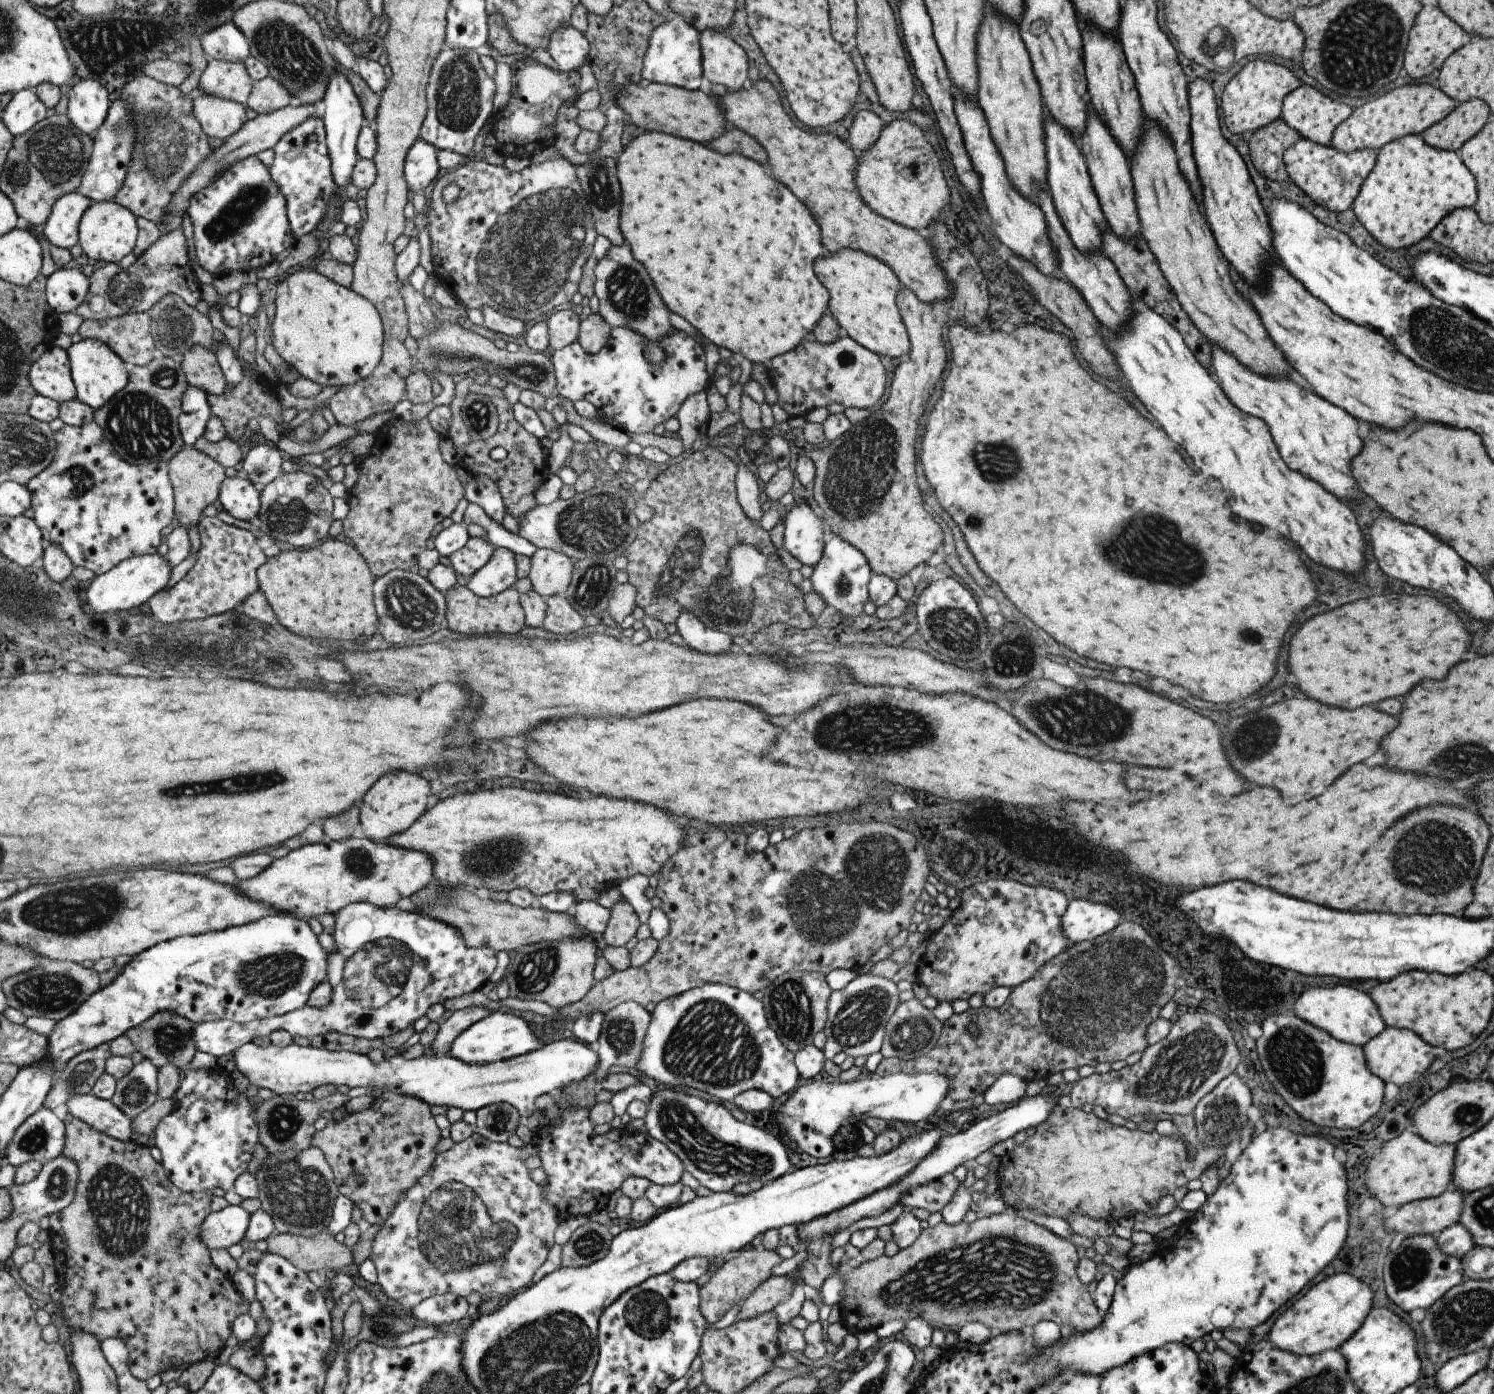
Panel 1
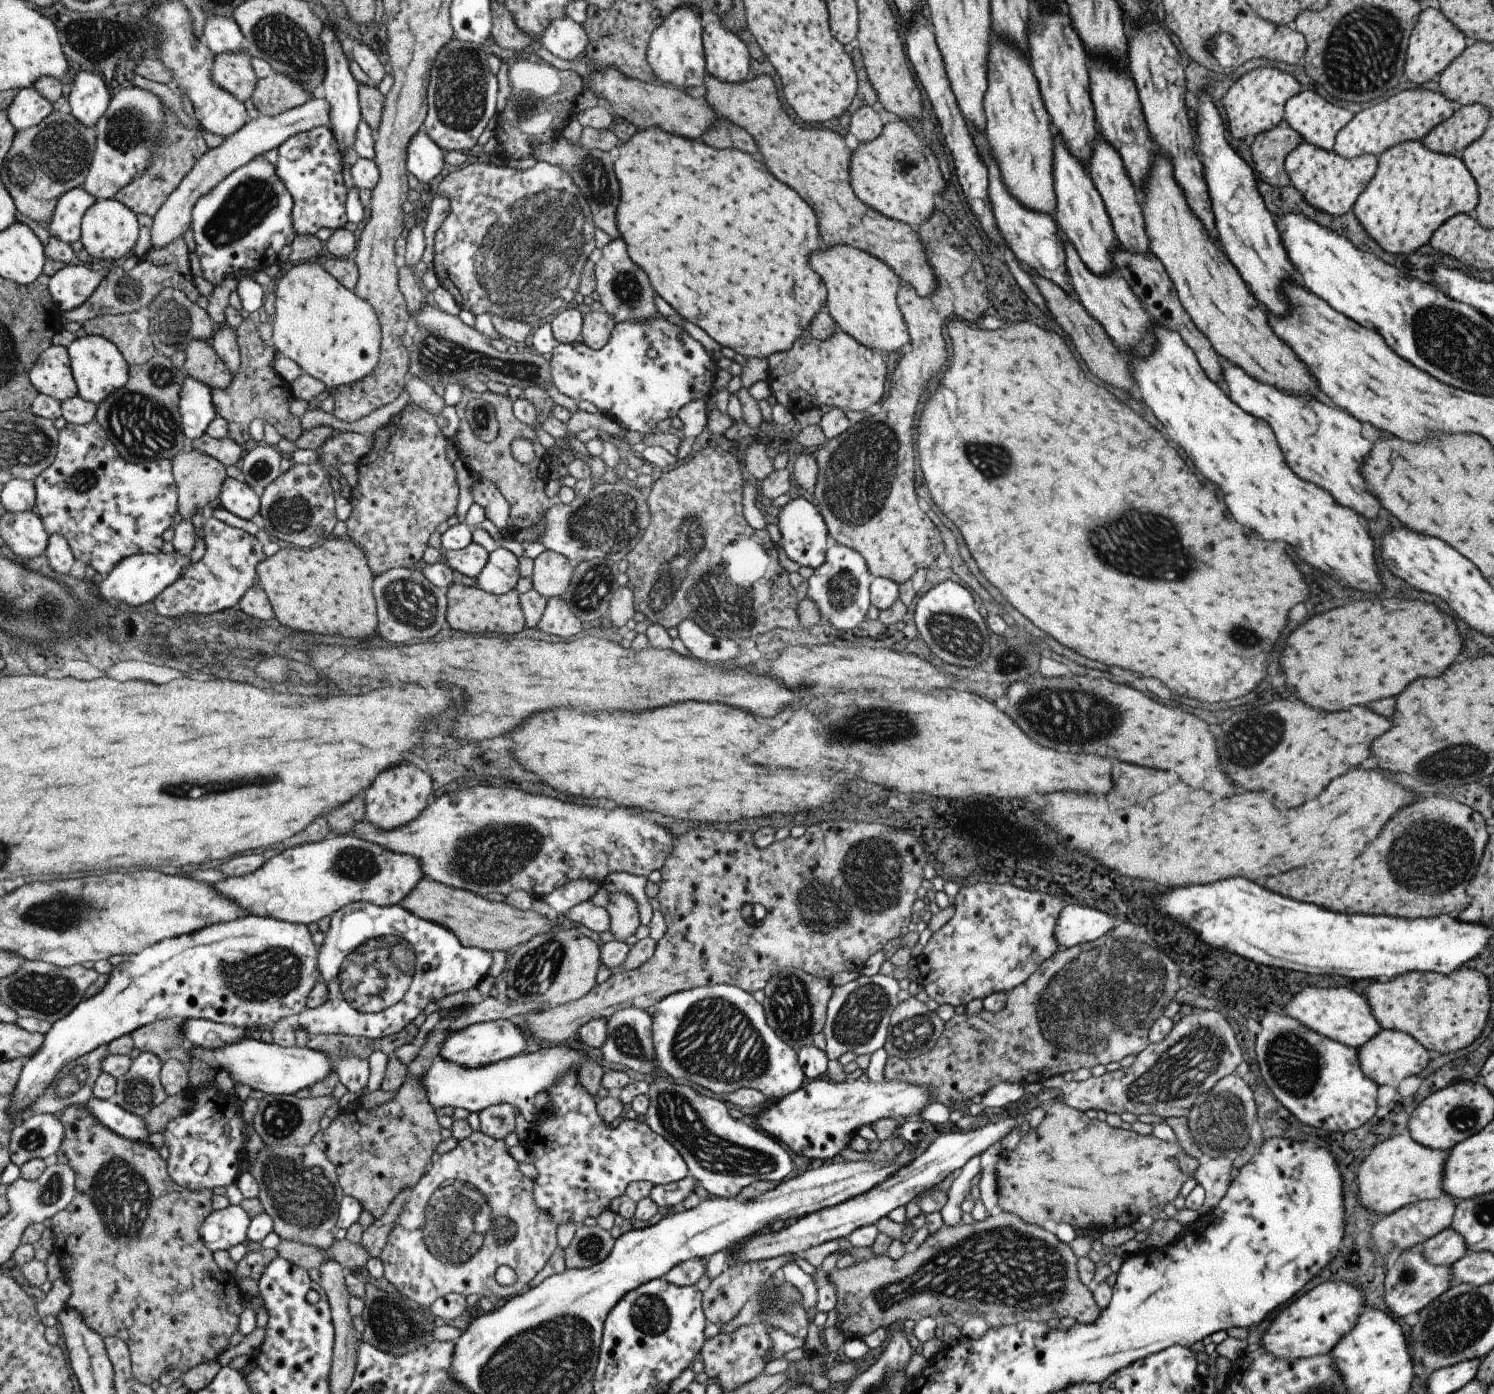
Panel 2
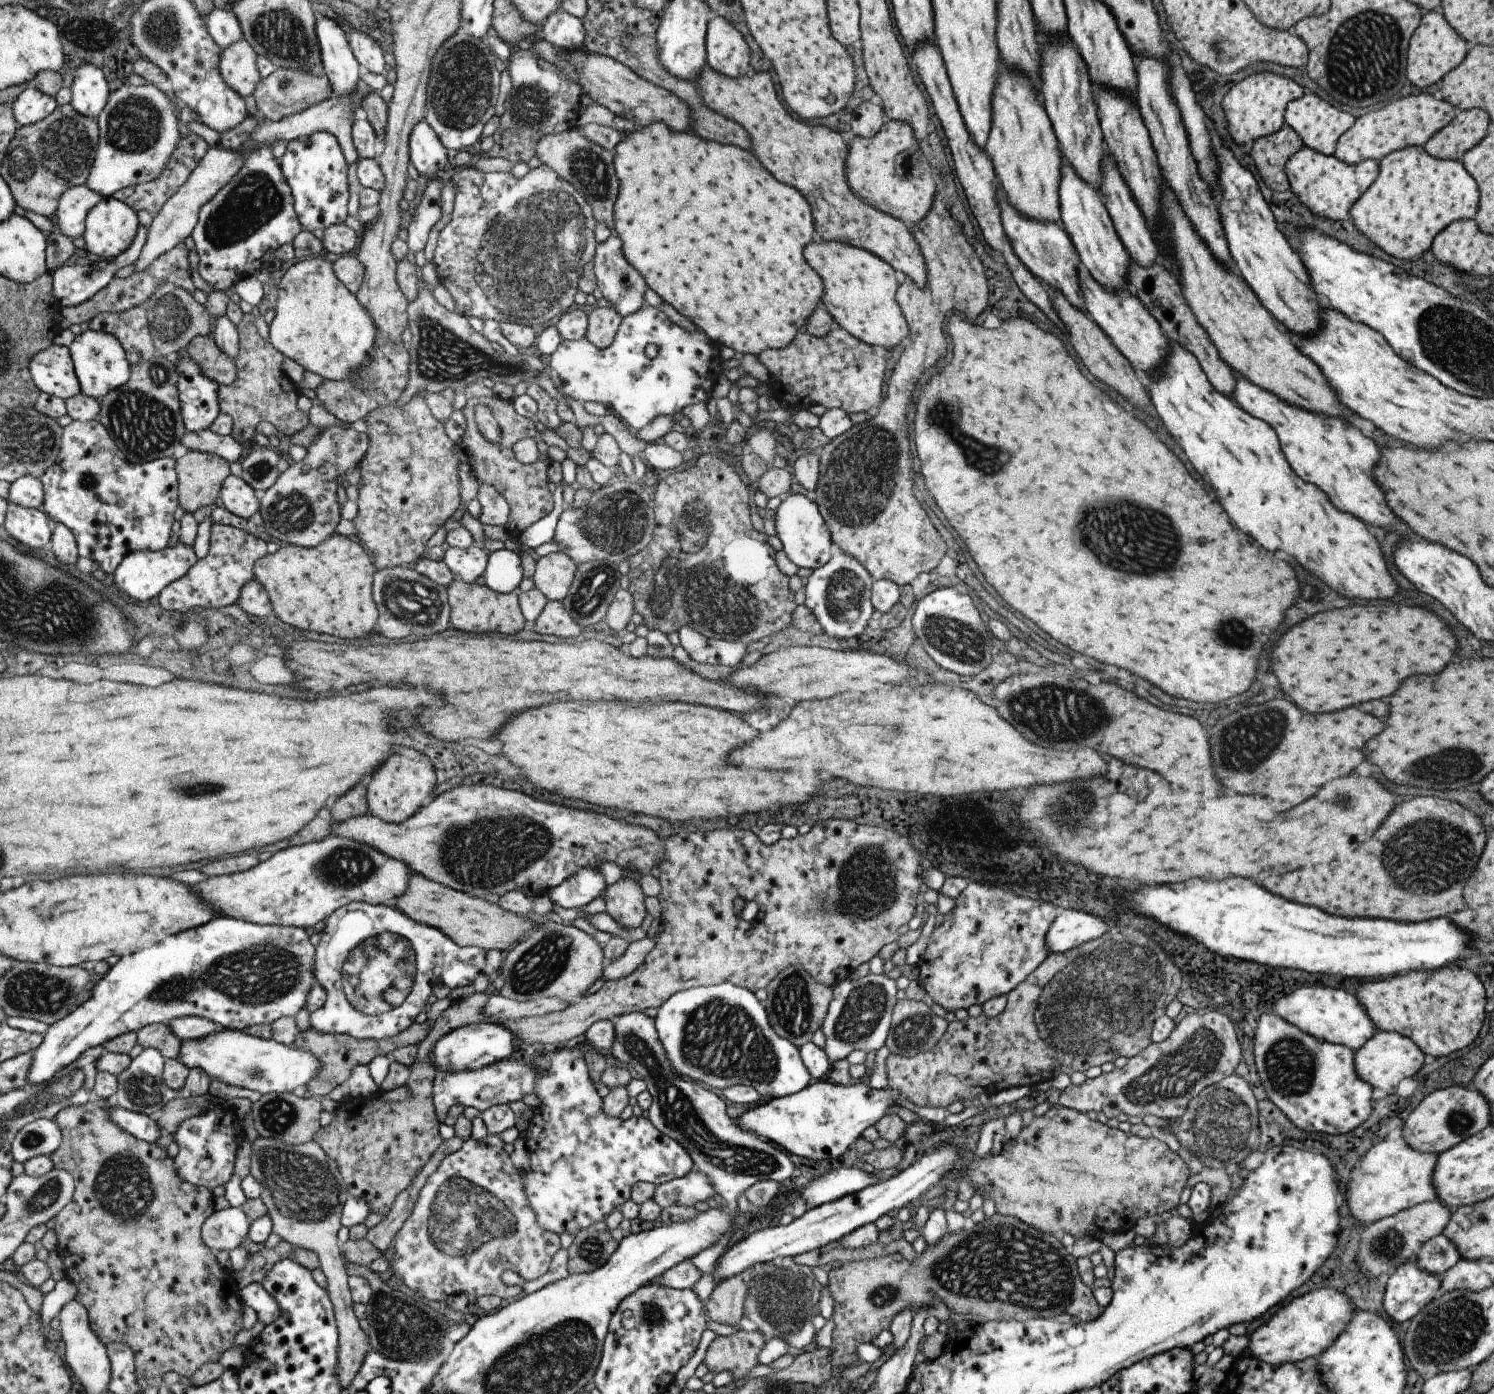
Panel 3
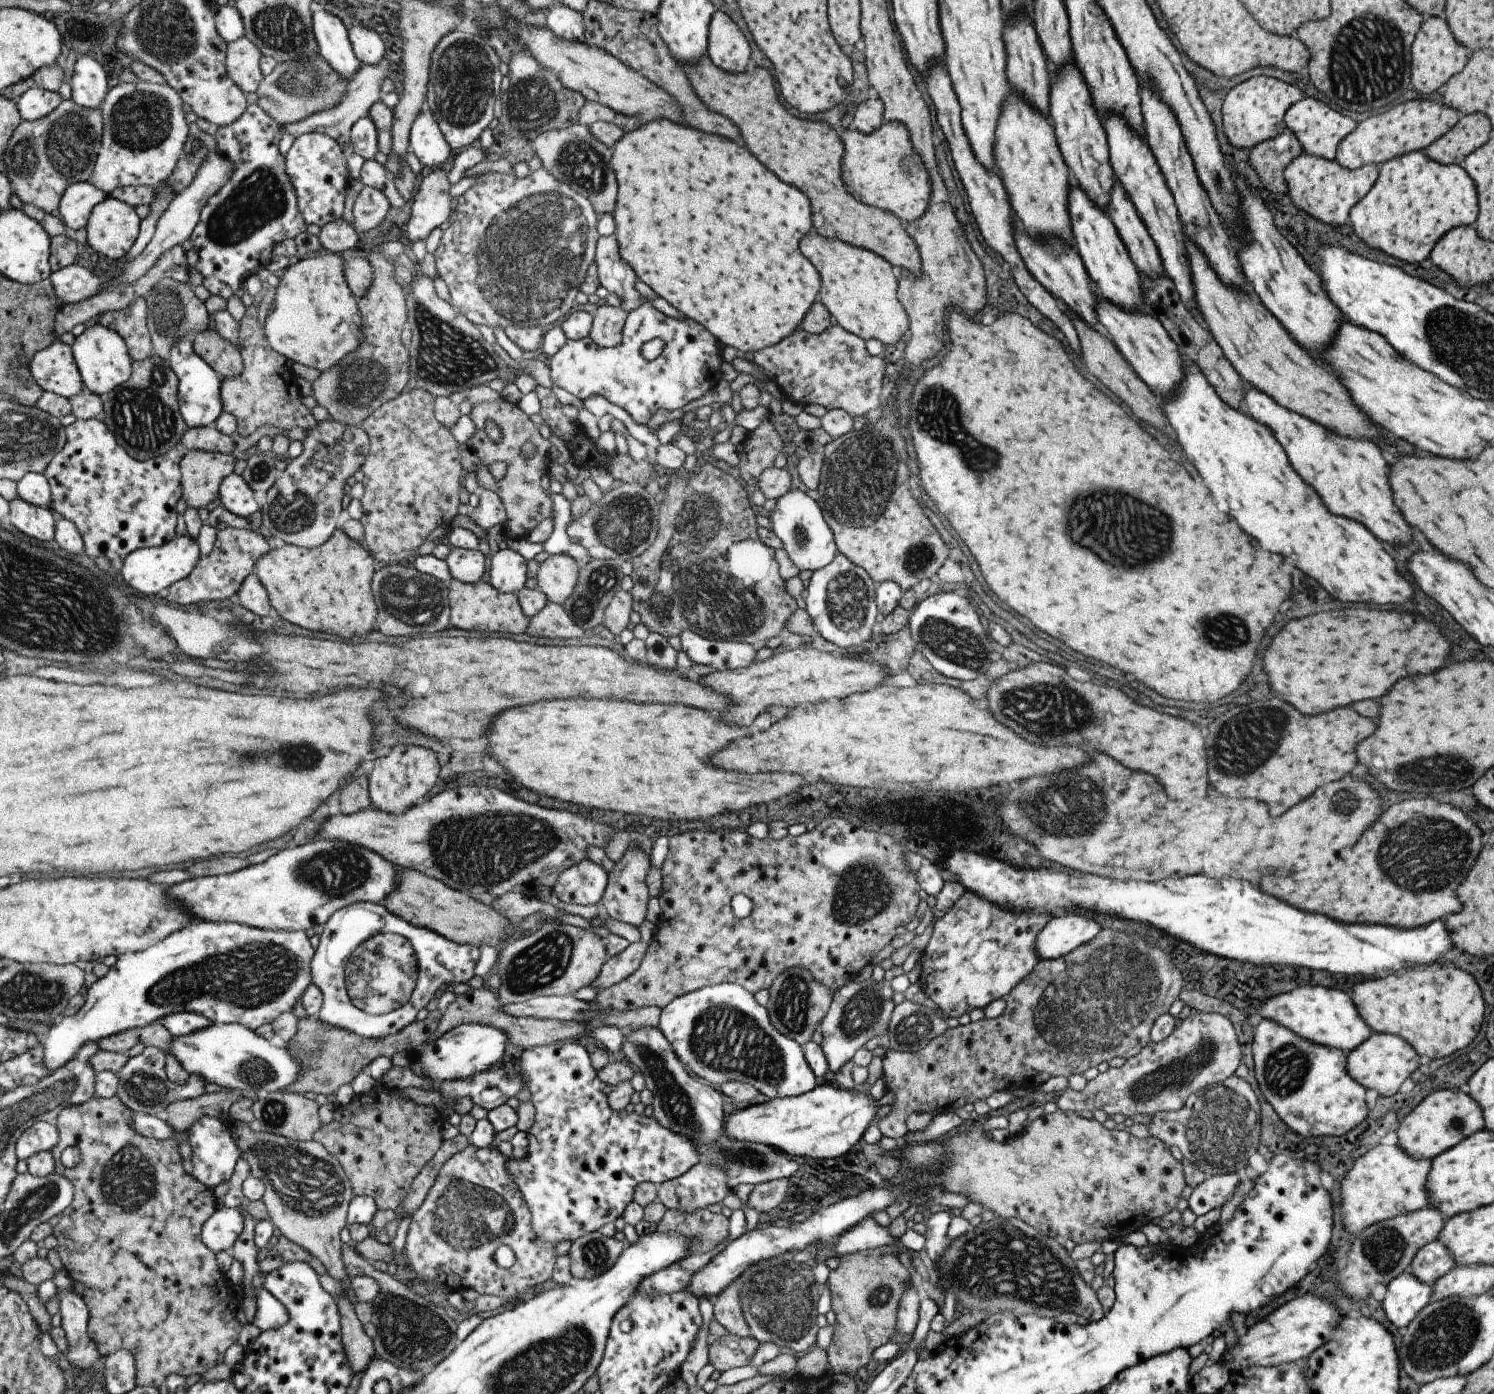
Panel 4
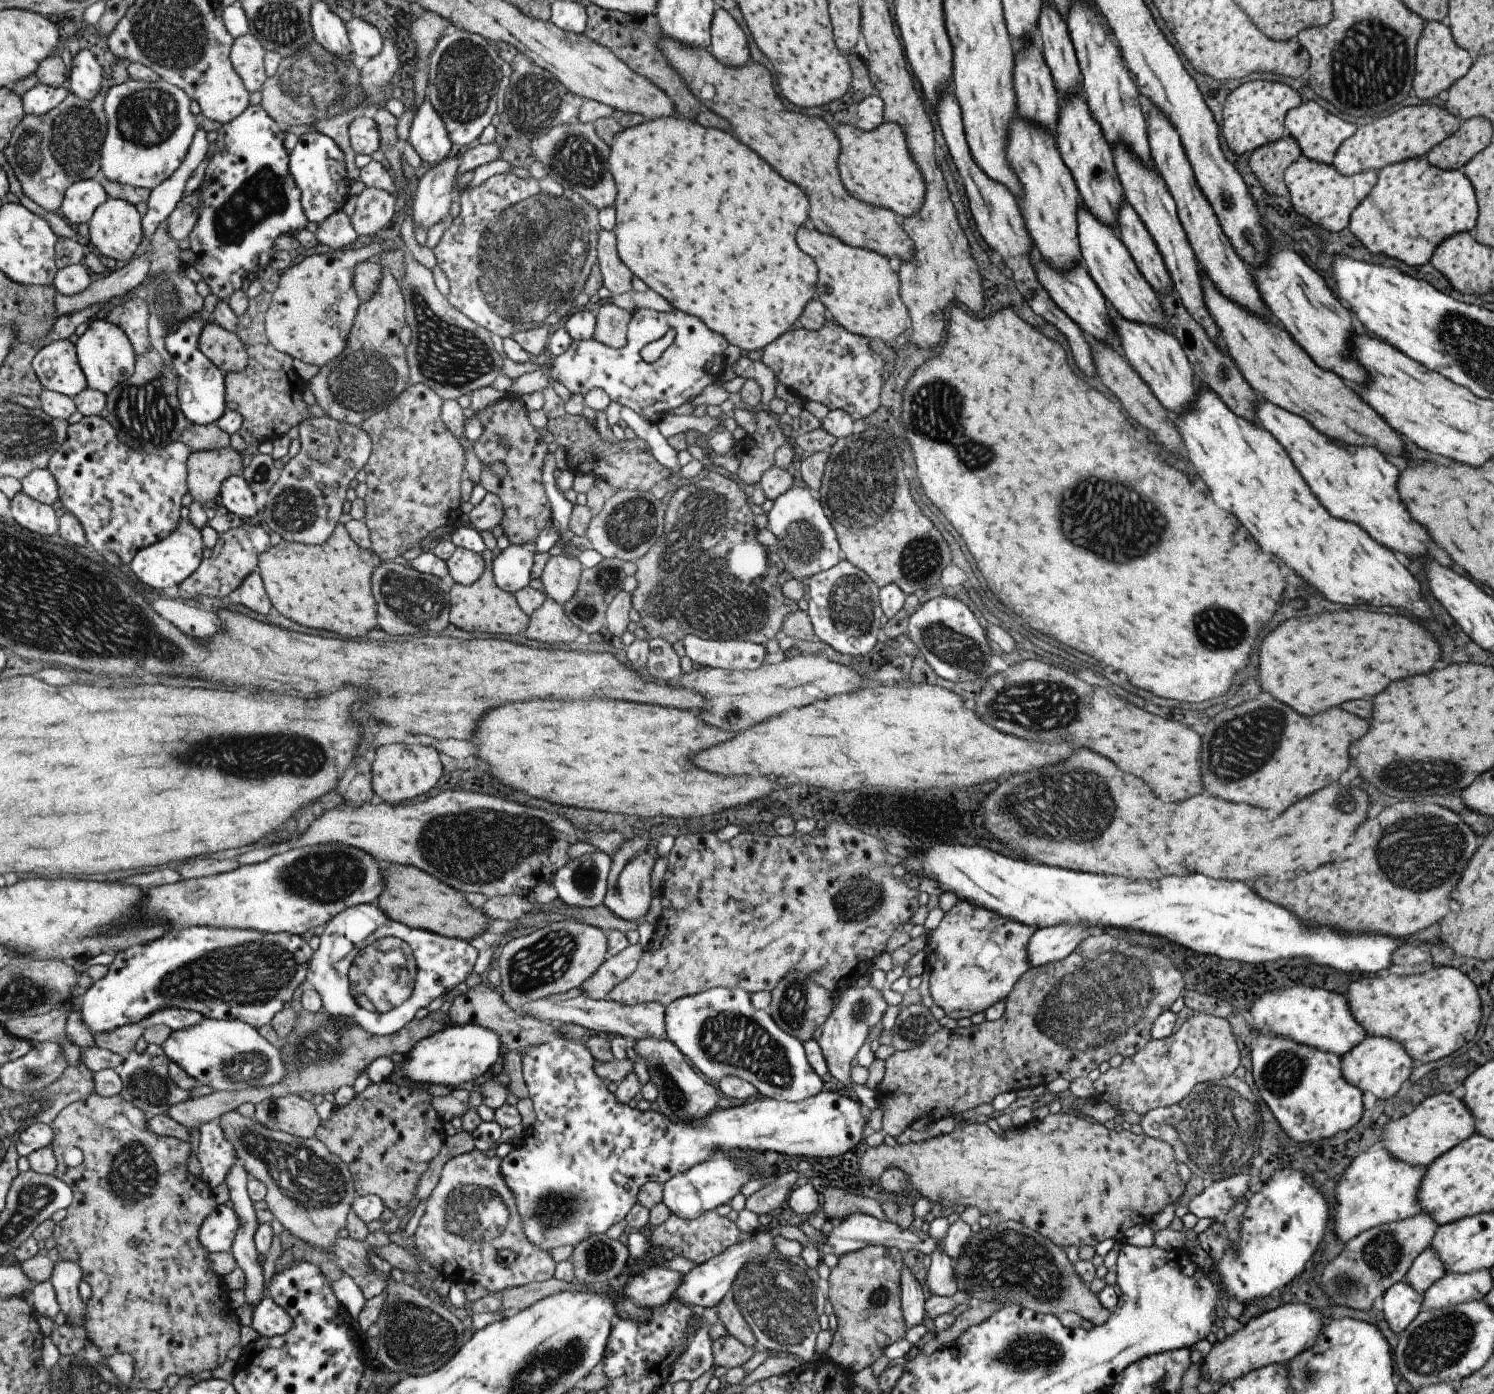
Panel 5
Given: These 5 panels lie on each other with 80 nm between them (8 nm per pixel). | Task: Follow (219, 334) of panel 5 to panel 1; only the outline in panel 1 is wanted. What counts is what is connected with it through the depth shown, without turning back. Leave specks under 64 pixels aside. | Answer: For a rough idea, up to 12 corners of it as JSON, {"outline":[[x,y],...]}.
{"outline":[[196,344],[182,361],[191,385],[229,386],[215,348]]}

